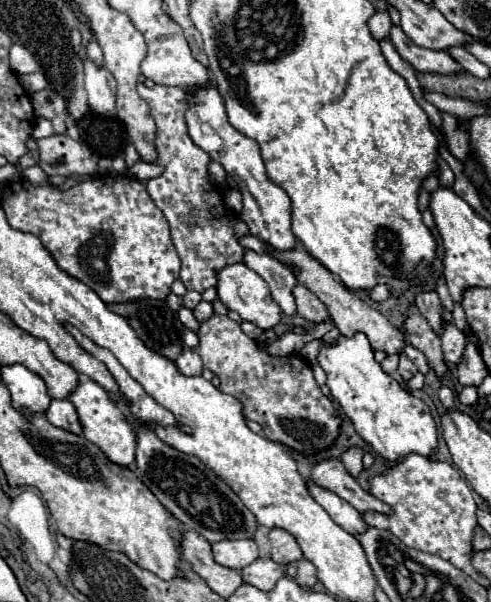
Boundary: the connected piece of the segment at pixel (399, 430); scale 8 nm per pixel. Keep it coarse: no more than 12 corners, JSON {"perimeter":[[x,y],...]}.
{"perimeter":[[365,333],[319,341],[355,431],[389,461],[431,455],[437,425]]}

